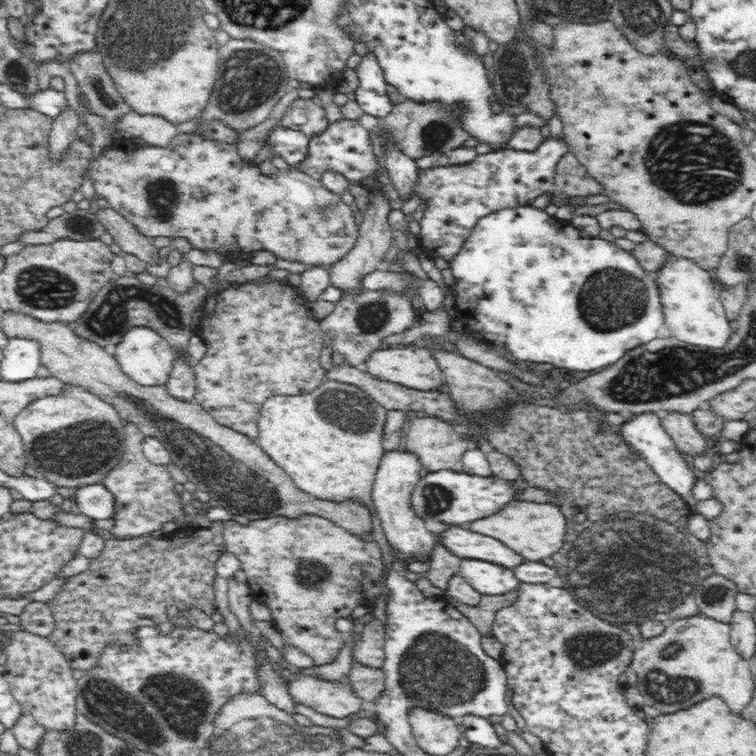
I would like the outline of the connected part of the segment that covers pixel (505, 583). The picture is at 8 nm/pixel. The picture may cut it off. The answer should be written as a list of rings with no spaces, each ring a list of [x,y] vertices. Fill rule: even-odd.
[[[462,559],[459,576],[478,592],[493,597],[516,591],[520,584],[513,568],[484,560]]]

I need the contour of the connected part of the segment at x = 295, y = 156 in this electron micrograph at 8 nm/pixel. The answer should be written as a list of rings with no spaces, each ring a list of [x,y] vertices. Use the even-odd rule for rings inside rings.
[[[274,127],[266,143],[272,143],[288,165],[304,166],[308,164],[308,158],[312,158],[310,137],[302,132],[282,131]]]

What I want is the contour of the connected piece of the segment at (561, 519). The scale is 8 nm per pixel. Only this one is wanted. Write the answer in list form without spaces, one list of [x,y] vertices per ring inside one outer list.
[[[522,500],[511,504],[495,517],[470,524],[470,528],[472,531],[499,539],[508,548],[520,554],[524,560],[541,562],[563,548],[568,534],[568,518],[564,515],[564,508],[558,507],[557,504]]]

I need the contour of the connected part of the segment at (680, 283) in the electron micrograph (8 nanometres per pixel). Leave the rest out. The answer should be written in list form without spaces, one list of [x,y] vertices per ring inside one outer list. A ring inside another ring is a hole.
[[[674,258],[656,272],[662,286],[664,300],[665,330],[678,340],[711,349],[728,346],[733,335],[730,320],[717,294],[719,287],[715,277],[688,259]]]

